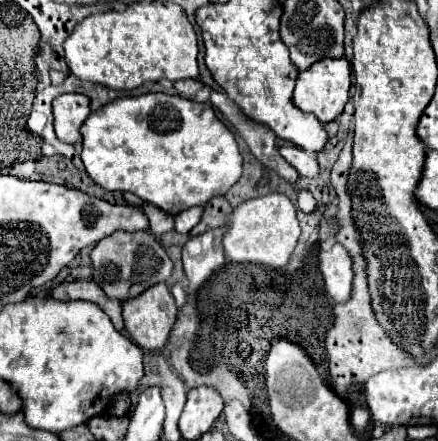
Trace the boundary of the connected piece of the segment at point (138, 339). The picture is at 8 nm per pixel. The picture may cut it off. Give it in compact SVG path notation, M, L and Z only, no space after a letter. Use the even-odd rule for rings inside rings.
M155 284L147 288L143 294L137 298L131 298L123 302L123 320L125 320L125 332L127 336L143 350L159 350L165 346L169 332L175 324L175 300L167 288L167 284Z

